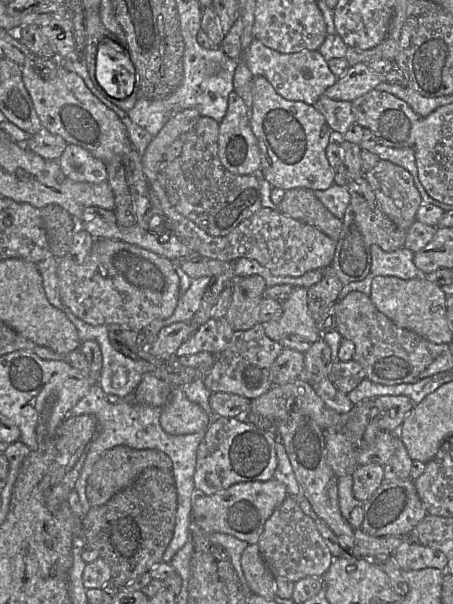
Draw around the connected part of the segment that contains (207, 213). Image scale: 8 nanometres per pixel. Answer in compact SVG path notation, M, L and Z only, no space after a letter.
M200 116L193 127L181 136L183 136L181 154L171 162L164 161L157 173L157 179L170 203L181 215L211 236L225 236L262 208L259 177L256 174L236 175L223 166L218 156L219 123L213 118Z

